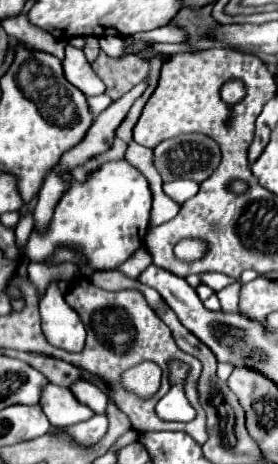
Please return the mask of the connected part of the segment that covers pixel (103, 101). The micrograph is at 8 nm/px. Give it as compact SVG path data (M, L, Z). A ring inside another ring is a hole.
M99 94L98 96L89 96L89 98L87 98L87 104L89 104L89 108L91 108L91 112L93 112L95 116L101 114L111 102L113 102L113 100L111 100L107 94Z

